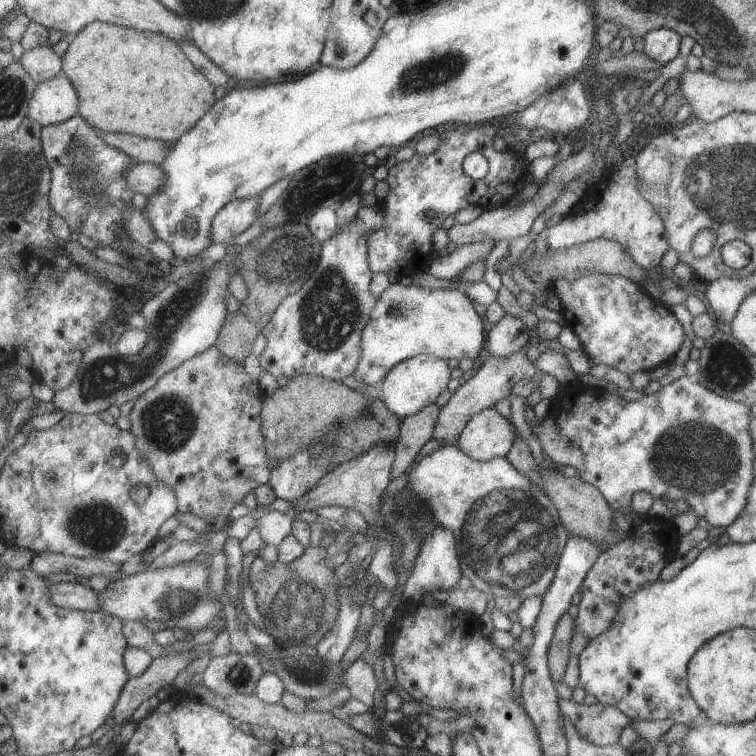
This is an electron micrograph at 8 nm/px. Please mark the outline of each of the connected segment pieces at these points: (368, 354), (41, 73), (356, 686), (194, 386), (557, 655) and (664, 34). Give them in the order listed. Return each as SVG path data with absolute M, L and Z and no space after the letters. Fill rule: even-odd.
M395 283L379 298L379 303L372 316L369 327L365 330L364 354L355 377L370 385L378 385L402 362L422 353L435 354L446 360L471 358L478 360L484 355L489 344L490 324L484 310L461 289L430 289L422 286L404 286Z
M50 45L26 50L22 63L39 83L56 78L65 72L64 56L54 52Z
M364 660L355 661L345 674L345 685L349 687L352 698L365 702L370 708L374 706L374 694L378 690L379 678L375 667Z
M214 345L210 350L178 365L136 401L130 415L138 446L154 467L158 478L178 491L182 512L200 517L230 517L238 504L246 502L250 492L256 492L273 478L263 428L265 397L262 384L248 372L245 363L232 360Z
M566 611L557 628L557 633L549 650L549 661L554 680L564 683L570 656L570 641L575 630L575 619Z
M654 29L645 36L644 52L663 66L679 55L681 36L672 29Z

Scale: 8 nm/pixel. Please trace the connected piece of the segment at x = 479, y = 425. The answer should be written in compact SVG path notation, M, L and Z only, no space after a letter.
M486 409L473 416L462 433L459 445L464 452L481 461L508 457L519 439L519 432L500 410Z

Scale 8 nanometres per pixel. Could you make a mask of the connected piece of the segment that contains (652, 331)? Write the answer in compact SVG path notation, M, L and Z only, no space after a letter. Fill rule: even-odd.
M590 273L585 277L578 276L573 281L558 279L554 289L562 298L561 312L566 324L578 336L581 349L594 364L606 364L627 376L638 370L649 372L658 366L671 364L684 344L684 328L670 307L652 297L629 277Z

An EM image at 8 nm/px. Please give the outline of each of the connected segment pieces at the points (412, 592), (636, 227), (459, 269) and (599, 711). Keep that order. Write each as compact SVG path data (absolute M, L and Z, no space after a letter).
M440 525L432 535L425 540L425 546L418 555L415 571L408 580L407 587L402 593L403 599L422 602L428 597L427 590L450 590L458 586L462 580L464 565L459 553L459 542L456 533L451 528Z
M625 158L619 170L614 170L609 164L601 176L588 187L588 198L582 200L579 206L568 215L565 215L560 224L544 228L535 240L535 252L546 254L550 251L564 251L570 247L588 243L594 239L608 239L622 245L624 250L633 258L636 265L648 272L657 271L660 267L664 253L669 249L664 221L657 209L647 201L639 190L640 176L638 174L637 158Z
M480 241L458 246L448 256L435 258L429 272L438 278L456 281L472 263L488 261L487 258L492 255L494 246L498 244L498 241Z
M562 696L561 707L579 734L586 736L588 741L599 747L618 743L622 729L631 722L621 710L600 701L586 705L566 700Z

